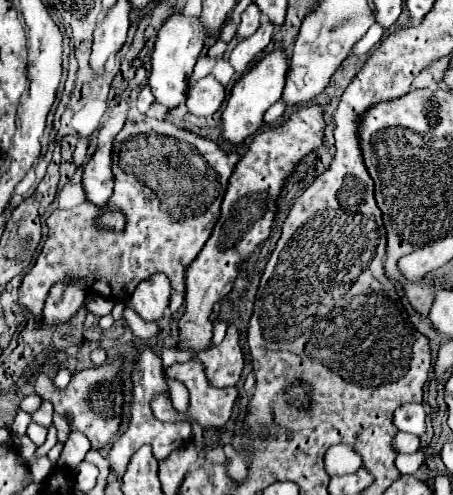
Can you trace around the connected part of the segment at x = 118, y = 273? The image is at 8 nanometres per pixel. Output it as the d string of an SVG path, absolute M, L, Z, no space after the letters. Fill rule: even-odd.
M132 108L128 112L124 128L114 140L112 170L116 182L106 208L98 208L92 202L84 202L72 210L58 208L52 212L52 216L48 218L48 226L54 230L54 234L48 236L34 268L24 276L20 284L20 302L34 316L40 318L50 286L66 278L86 278L86 292L100 294L104 298L118 302L126 300L144 278L150 278L156 272L168 274L174 292L184 292L186 268L198 256L198 252L212 234L212 228L220 216L220 202L224 198L228 178L240 158L242 156L238 152L226 152L220 144L216 144L210 138L204 138L186 128L178 128L168 120L150 118ZM104 212L122 212L126 216L126 226L120 234L98 228L96 220Z

